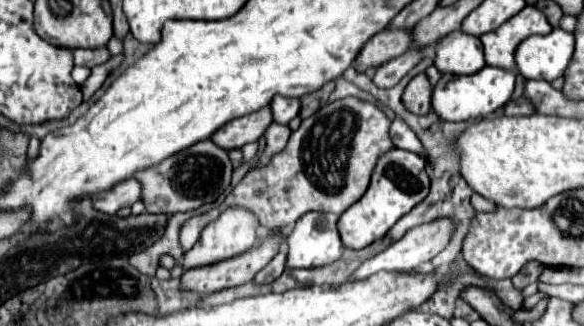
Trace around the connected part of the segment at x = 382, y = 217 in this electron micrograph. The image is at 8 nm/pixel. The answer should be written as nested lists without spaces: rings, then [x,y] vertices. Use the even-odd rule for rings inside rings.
[[[390,148],[388,152],[384,152],[372,170],[370,186],[364,196],[338,218],[338,232],[342,244],[352,250],[362,250],[370,246],[374,240],[382,238],[406,212],[422,202],[428,196],[430,188],[430,180],[424,168],[426,160],[414,152],[406,152],[400,148]]]

